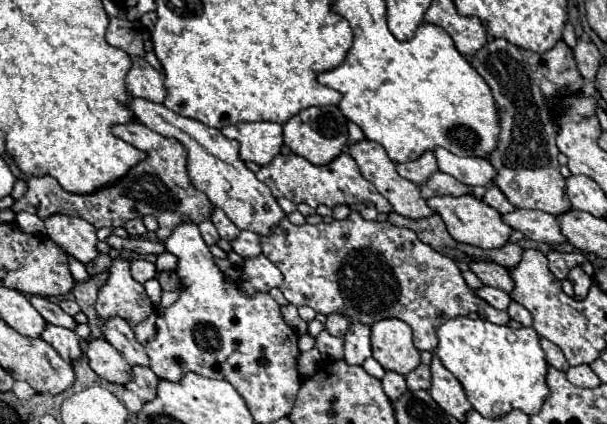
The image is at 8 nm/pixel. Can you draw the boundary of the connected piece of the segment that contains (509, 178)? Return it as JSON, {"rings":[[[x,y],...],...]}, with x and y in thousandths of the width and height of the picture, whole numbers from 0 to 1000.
{"rings":[[[807,92],[778,130],[774,153],[811,210],[824,276],[820,342],[804,366],[804,380],[817,399],[817,441],[853,493],[890,493],[906,507],[932,502],[942,483],[932,469],[919,384],[916,267],[926,262],[926,229],[952,219],[962,205],[962,182],[949,163],[942,116],[923,92],[909,116],[886,130],[860,120],[830,92]]]}

